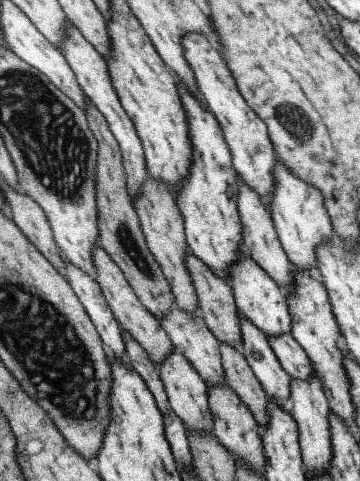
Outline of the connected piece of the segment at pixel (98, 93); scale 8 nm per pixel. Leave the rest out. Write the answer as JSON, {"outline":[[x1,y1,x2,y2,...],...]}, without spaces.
{"outline":[[70,20,65,23,65,38,57,48,62,52,62,55,72,68,80,88,96,109,100,110,100,114,105,118,110,132,118,140,123,158,123,167,127,175,127,189,132,198,135,198,139,194,139,189,143,186,143,181,148,177,145,153,141,139,136,134,134,123,122,108,115,88,112,86,111,75,105,58,96,51,96,48]]}

